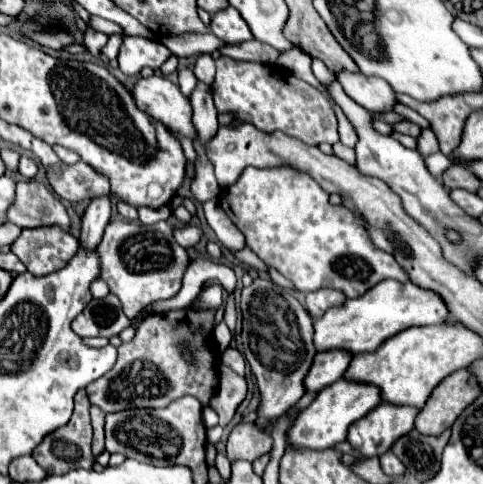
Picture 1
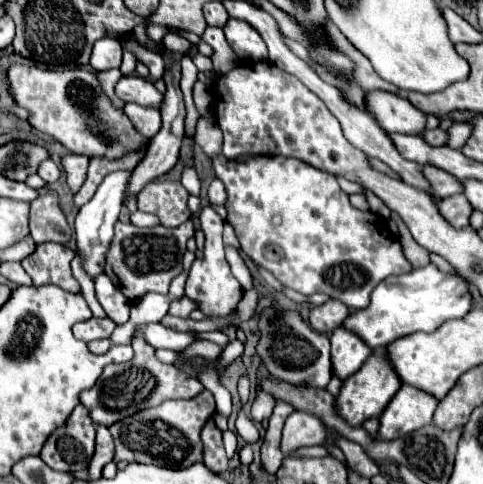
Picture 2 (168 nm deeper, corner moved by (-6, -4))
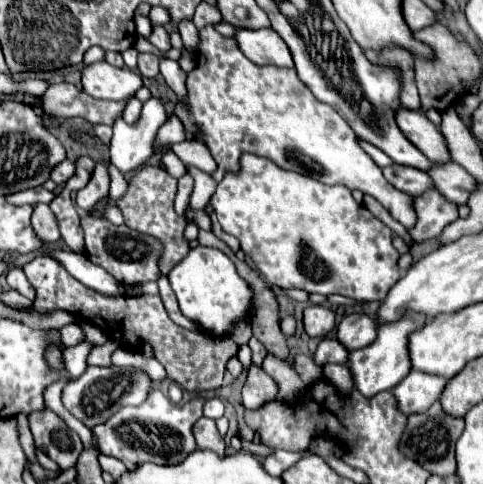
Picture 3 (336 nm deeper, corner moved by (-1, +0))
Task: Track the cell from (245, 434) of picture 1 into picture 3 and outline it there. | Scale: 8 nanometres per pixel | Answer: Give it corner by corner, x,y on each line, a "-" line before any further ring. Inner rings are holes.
251,366
249,374
247,374
247,382
243,386
243,404
249,410
255,410
263,404
267,404
269,400
273,400
277,396
279,388
277,382
261,368
261,366

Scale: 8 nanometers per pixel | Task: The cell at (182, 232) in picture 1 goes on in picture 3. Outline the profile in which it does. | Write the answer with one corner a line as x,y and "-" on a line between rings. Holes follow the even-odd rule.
199,230
199,244
203,244
203,246
213,246
213,248
219,248
219,250
223,250
223,252
227,252
227,254
233,254
231,248
229,248
225,242
221,242
213,232

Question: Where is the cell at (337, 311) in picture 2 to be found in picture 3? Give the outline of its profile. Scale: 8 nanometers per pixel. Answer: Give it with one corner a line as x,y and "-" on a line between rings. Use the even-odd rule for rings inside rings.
307,306
303,312
303,322
309,336
323,338
335,328
335,314
327,306

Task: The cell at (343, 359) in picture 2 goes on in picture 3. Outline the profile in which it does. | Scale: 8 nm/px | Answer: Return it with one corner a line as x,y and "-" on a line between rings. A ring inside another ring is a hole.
355,312
355,314
345,316
341,320
341,324
337,326
337,338
339,338
339,342
347,350
351,350
351,352
371,344
375,340
375,336
377,336
375,318
363,314
363,312

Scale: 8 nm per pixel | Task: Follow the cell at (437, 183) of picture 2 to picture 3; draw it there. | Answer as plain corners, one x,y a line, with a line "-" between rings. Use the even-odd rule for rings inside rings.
391,164
387,168
383,168
383,174
387,178
387,182
391,186
395,186
397,190
405,192
405,194
413,194
419,196
425,190
433,188
431,178
427,178
429,174
415,170
415,168
407,168
407,166
399,166
399,164

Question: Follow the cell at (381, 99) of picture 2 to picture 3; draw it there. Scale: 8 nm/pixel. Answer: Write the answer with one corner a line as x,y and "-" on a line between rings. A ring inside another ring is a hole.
401,108
395,116
401,132
435,164
451,162
451,154
441,130
423,112

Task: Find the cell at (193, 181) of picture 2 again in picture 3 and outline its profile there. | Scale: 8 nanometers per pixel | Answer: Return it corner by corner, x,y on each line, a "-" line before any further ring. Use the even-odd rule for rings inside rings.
165,150
163,152
163,164
167,166
167,172
173,176
173,178
181,178
187,170
185,170
185,166
183,166
183,162
171,152
171,150

